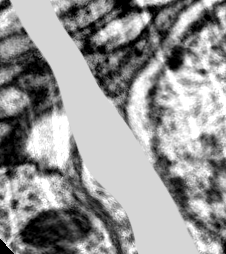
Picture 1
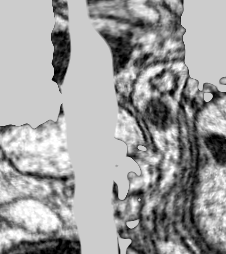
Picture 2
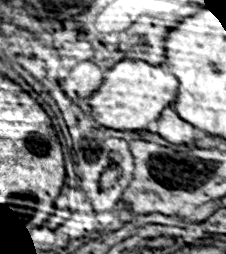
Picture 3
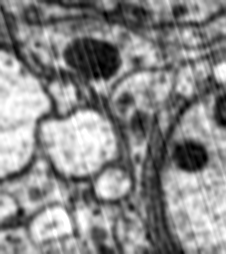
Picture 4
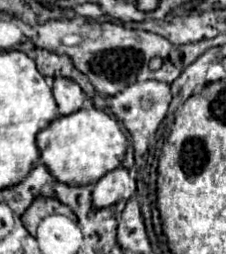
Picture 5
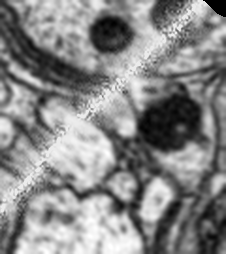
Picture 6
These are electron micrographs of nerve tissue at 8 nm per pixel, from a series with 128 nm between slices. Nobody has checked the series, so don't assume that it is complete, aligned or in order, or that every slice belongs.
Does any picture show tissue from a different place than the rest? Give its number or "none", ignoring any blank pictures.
1

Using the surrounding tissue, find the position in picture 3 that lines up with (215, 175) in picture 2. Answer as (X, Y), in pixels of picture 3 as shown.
(31, 121)

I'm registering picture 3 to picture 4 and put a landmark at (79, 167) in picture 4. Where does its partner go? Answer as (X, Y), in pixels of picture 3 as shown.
(120, 73)

